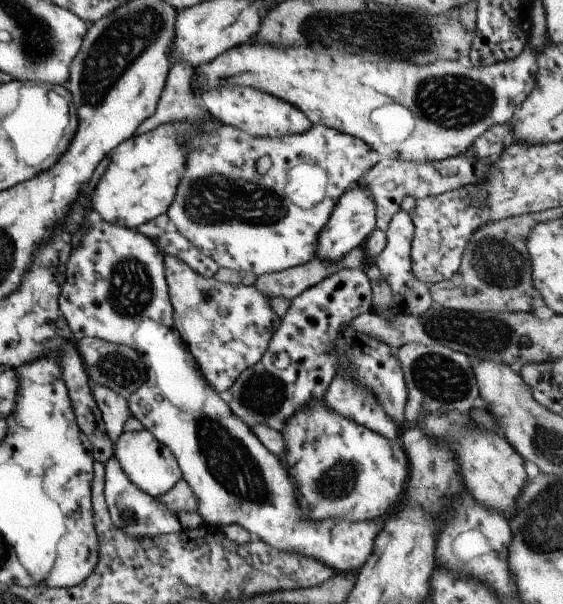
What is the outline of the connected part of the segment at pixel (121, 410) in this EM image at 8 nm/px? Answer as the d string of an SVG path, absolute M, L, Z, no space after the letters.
M100 384L92 385L91 391L96 406L100 410L100 416L104 420L108 437L115 445L119 436L125 431L124 424L126 424L126 420L132 416L128 400L120 396L118 392L114 392L114 390Z

